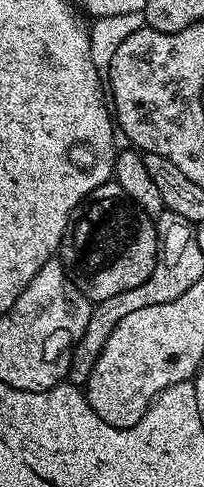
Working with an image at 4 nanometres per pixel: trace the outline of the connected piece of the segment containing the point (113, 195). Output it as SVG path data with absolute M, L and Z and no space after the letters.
M107 182L96 186L74 208L73 214L62 235L60 259L70 281L92 302L112 298L112 294L124 294L132 286L145 282L158 261L158 226L148 214L144 214L124 194L119 184Z

